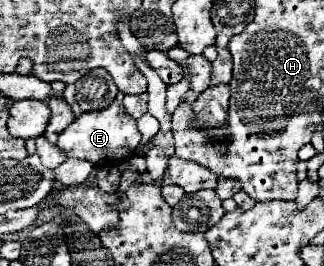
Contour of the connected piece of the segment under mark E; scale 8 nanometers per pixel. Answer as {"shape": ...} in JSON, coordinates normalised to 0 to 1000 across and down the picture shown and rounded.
{"shape":[[[352,376],[333,406],[302,421],[259,421],[241,436],[179,519],[179,549],[204,571],[210,594],[259,594],[284,609],[296,632],[302,617],[333,617],[340,628],[361,620],[417,568],[435,526],[423,462],[401,444],[380,391]]]}

